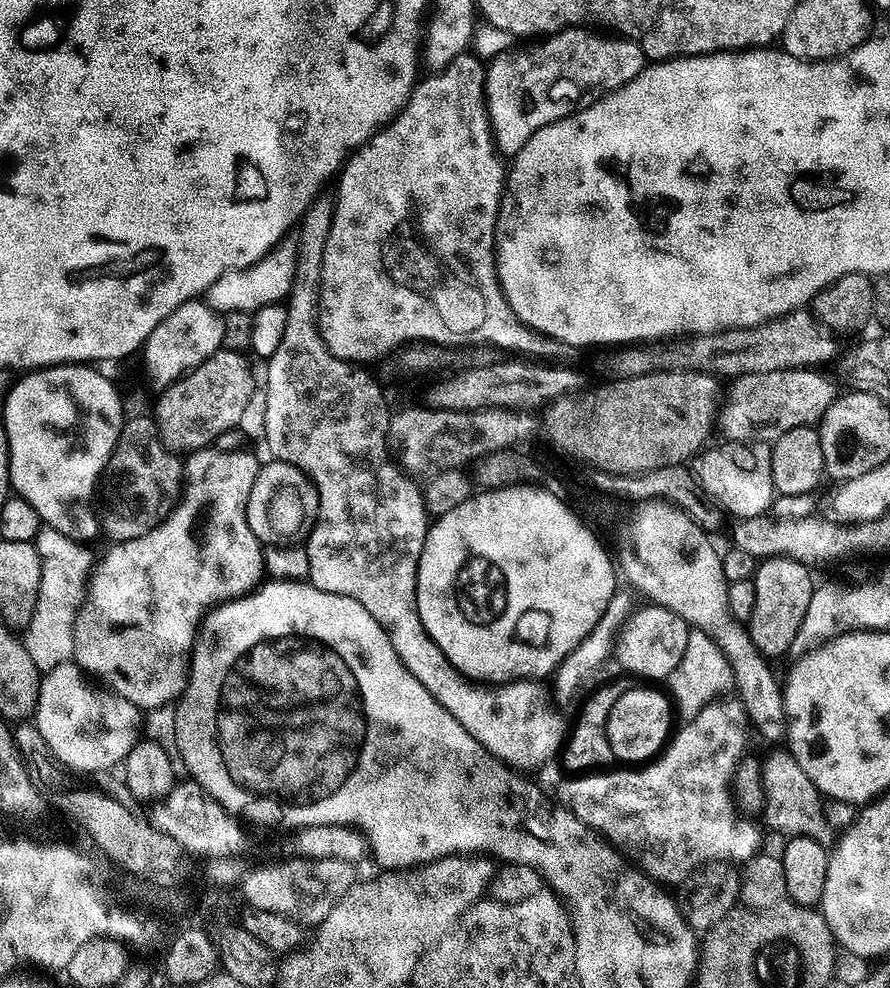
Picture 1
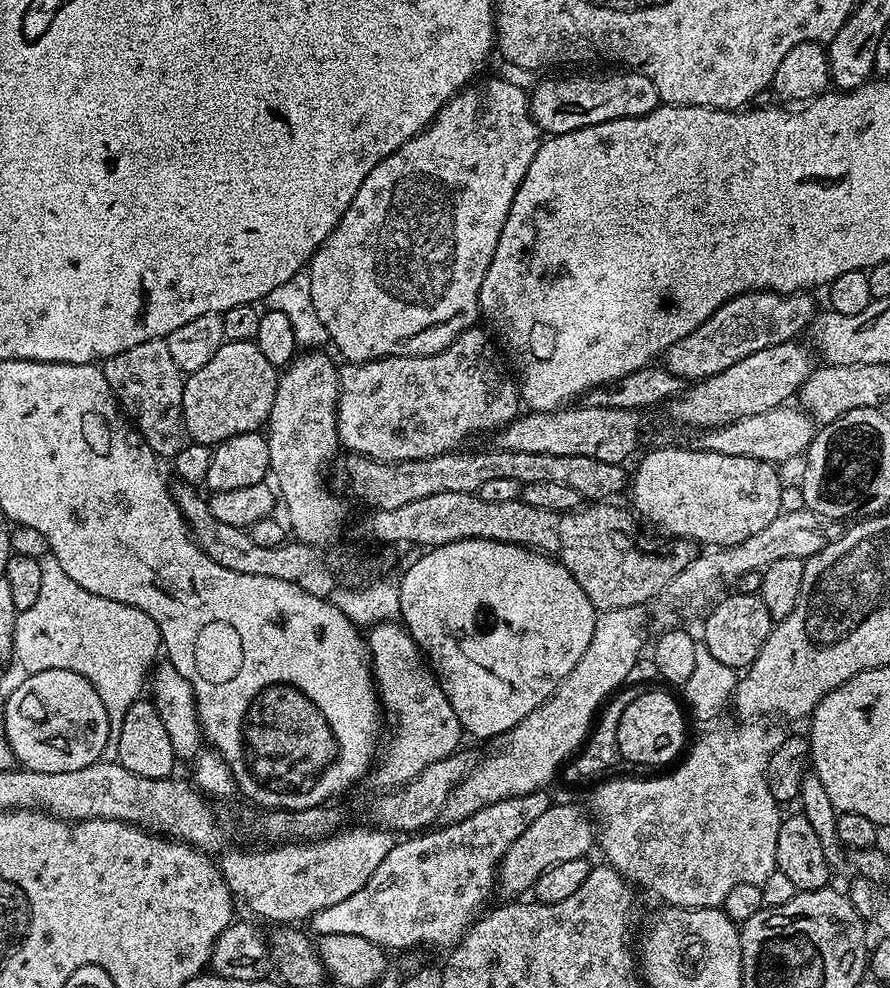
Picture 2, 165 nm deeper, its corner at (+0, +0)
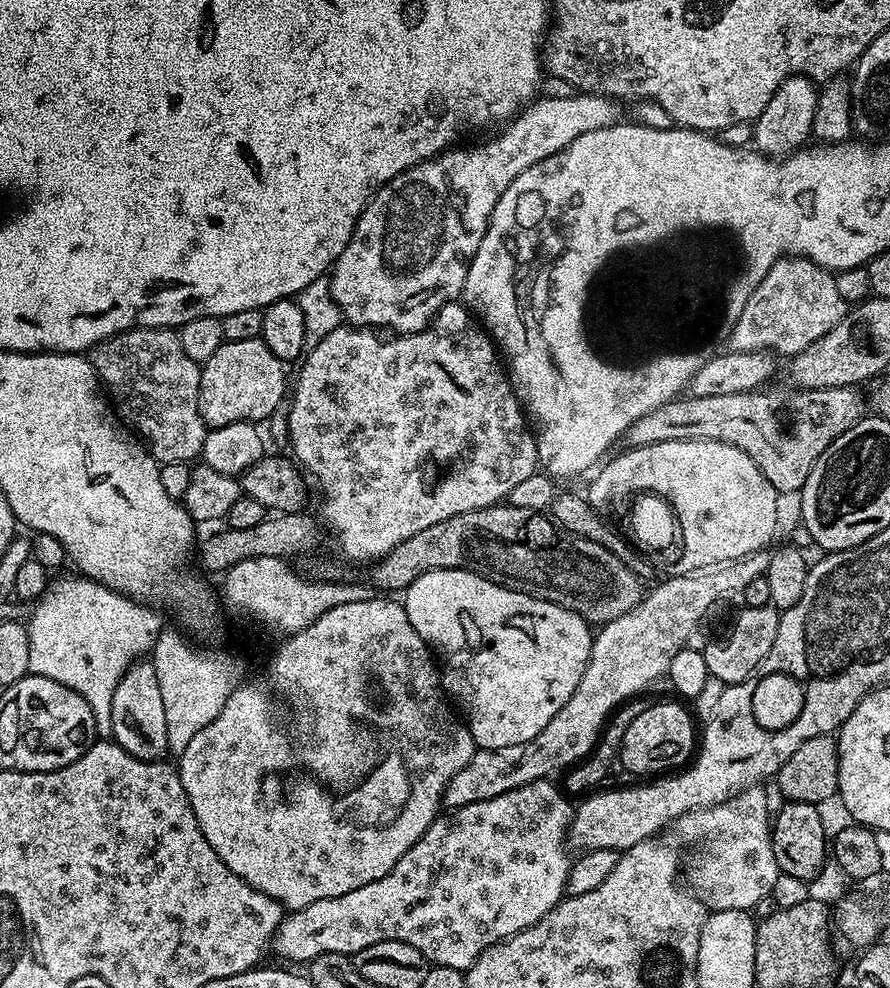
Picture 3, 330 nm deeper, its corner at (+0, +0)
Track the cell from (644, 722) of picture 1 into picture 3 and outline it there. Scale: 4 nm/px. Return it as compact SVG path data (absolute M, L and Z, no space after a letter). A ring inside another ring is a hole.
M649 703L645 706L642 714L626 726L626 734L622 734L620 768L636 776L644 776L640 778L656 778L687 765L693 759L698 744L697 729L696 732L692 729L694 716L687 710L680 704Z

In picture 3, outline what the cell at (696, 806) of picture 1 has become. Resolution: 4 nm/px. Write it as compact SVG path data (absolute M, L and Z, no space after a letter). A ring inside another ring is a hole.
M748 788L724 804L687 812L675 821L674 828L692 847L692 853L686 856L687 887L709 909L718 912L755 909L755 904L771 897L774 882L782 874L774 858L768 796L762 789Z

